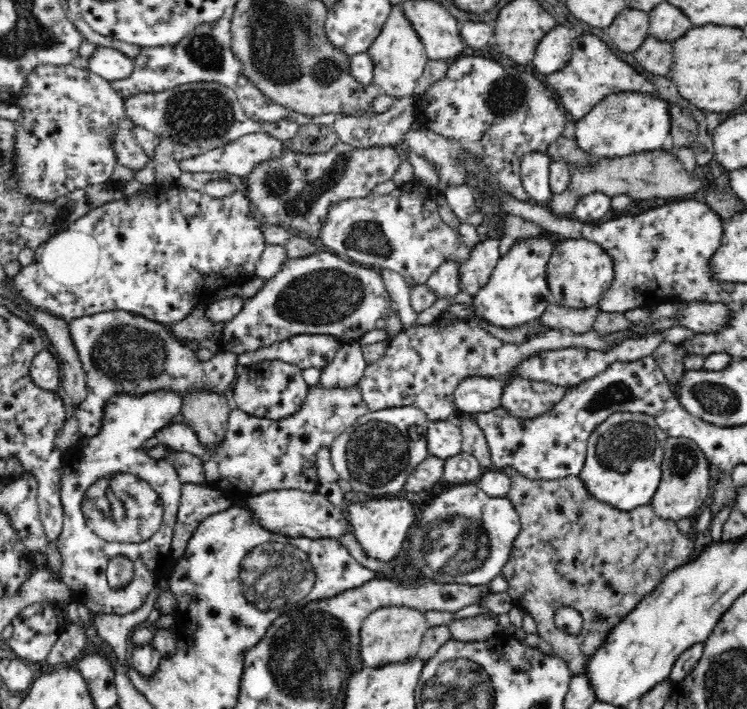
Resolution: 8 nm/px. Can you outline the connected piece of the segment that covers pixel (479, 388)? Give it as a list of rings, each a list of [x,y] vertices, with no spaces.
[[[470,376],[458,383],[453,398],[459,413],[491,412],[501,406],[504,381],[491,376]]]

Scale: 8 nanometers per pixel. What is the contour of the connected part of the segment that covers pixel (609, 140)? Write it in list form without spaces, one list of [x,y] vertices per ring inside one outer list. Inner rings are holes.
[[[614,92],[604,96],[588,114],[574,123],[578,146],[591,155],[606,158],[656,150],[664,146],[666,136],[671,133],[668,102],[656,93]]]

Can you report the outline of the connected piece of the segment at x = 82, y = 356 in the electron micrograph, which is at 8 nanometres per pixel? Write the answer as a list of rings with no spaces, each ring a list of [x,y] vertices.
[[[125,311],[100,312],[93,316],[82,316],[82,318],[68,321],[70,339],[73,341],[74,349],[78,352],[78,359],[82,363],[82,369],[86,373],[87,397],[83,406],[77,409],[79,416],[80,436],[93,437],[100,432],[104,420],[104,410],[107,401],[112,396],[136,395],[155,393],[156,391],[172,391],[186,400],[186,395],[196,391],[210,391],[224,395],[234,385],[240,370],[237,355],[232,352],[226,354],[216,353],[216,358],[210,362],[198,360],[196,352],[179,342],[171,330],[166,330],[162,323],[148,320],[144,316]]]

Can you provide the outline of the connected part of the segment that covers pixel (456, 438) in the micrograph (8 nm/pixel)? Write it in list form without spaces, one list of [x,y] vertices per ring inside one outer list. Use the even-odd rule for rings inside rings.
[[[429,421],[427,449],[430,455],[445,459],[461,451],[462,433],[456,421]]]

